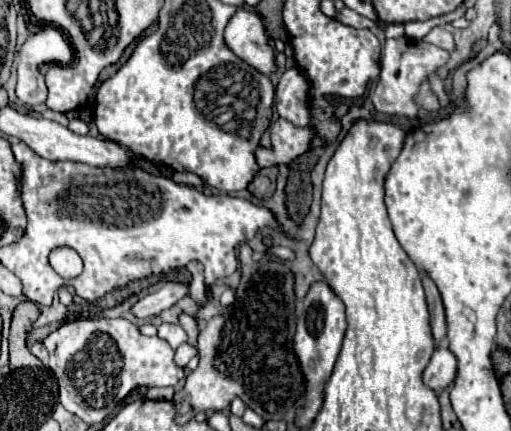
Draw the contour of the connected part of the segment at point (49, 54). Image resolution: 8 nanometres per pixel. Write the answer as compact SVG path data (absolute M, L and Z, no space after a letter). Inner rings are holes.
M44 25L38 27L34 33L28 35L24 45L18 51L18 85L16 95L24 105L36 107L38 103L46 101L46 83L38 71L42 61L56 61L68 64L73 59L70 43L64 39L62 31Z

